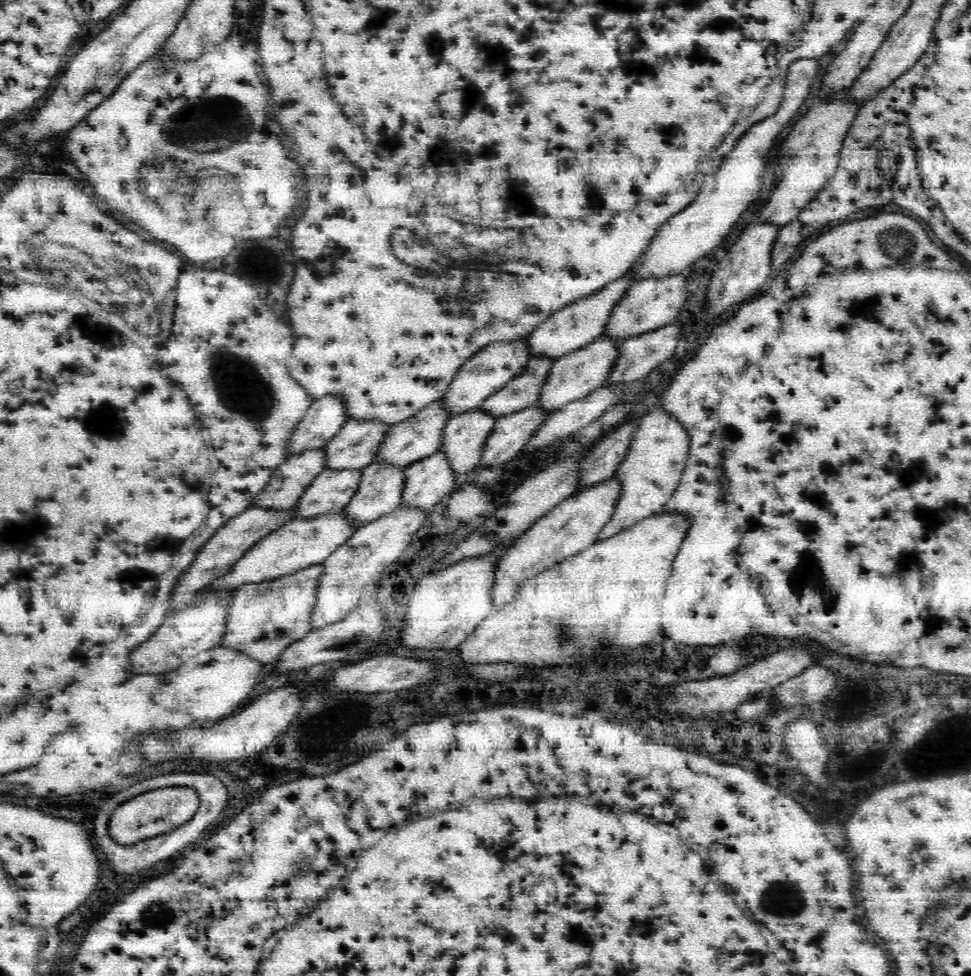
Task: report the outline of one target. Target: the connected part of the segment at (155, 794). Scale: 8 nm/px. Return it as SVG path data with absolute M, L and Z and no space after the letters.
M160 788L144 792L114 810L109 822L110 836L116 844L132 846L186 824L196 814L198 806L199 796L194 788Z

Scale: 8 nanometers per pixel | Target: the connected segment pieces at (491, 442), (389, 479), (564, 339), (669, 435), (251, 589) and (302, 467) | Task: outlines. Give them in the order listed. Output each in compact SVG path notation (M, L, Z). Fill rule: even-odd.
M538 404L495 420L479 462L480 468L500 466L512 460L529 443L542 423L552 414Z
M375 461L361 469L362 479L358 490L343 509L343 515L350 526L356 529L362 528L372 520L389 515L390 512L394 512L398 506L401 506L402 493L406 484L403 470L404 468L391 464L379 464Z
M631 270L624 276L620 276L613 283L606 284L602 290L598 290L586 298L576 300L572 304L568 304L564 308L560 308L554 312L548 320L540 324L527 338L530 345L532 357L546 357L546 359L558 359L566 354L577 351L586 347L586 344L591 344L606 332L609 318L611 317L614 307L618 301L626 294L628 287L634 282Z
M657 403L638 422L631 443L615 476L621 482L621 491L613 515L598 533L599 540L606 540L640 520L658 513L678 488L686 468L690 437L685 428Z
M320 562L294 574L238 587L227 608L226 632L220 645L239 650L265 666L278 660L290 643L313 629L311 616L322 571Z
M323 448L287 456L287 459L274 469L270 484L266 485L260 495L251 500L249 506L288 512L295 508L308 485L324 469L325 450Z

